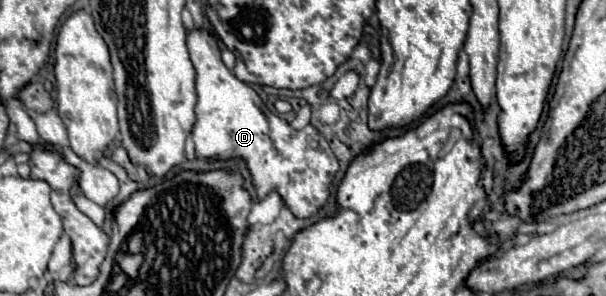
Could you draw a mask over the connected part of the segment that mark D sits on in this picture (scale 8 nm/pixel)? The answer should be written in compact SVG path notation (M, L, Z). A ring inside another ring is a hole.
M198 28L190 30L186 36L186 44L190 50L190 60L196 68L196 124L192 130L192 140L196 144L196 158L202 160L244 160L246 168L252 176L258 200L264 200L268 194L276 192L280 200L292 210L296 218L312 218L320 208L326 206L330 198L330 184L338 172L338 160L330 150L324 136L312 126L306 124L302 130L294 130L284 118L276 116L266 108L262 98L244 82L240 82L232 70L228 70L220 58L220 48L216 36L208 30Z

